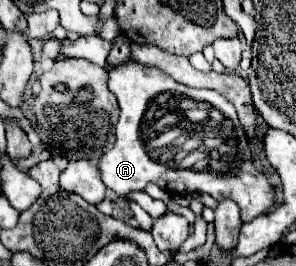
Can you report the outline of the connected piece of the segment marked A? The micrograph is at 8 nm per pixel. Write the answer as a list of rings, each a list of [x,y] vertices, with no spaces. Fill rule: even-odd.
[[[82,36],[78,40],[62,40],[62,54],[64,56],[72,56],[72,58],[86,58],[102,68],[108,70],[108,88],[110,92],[118,98],[118,106],[120,106],[120,120],[116,126],[116,144],[110,152],[104,154],[104,158],[100,158],[100,172],[102,172],[102,180],[108,188],[112,188],[118,196],[126,196],[130,192],[138,192],[144,190],[150,182],[158,184],[162,190],[170,192],[170,194],[194,194],[194,192],[206,192],[210,196],[214,196],[216,200],[234,200],[240,210],[242,210],[242,222],[250,222],[256,216],[268,212],[274,202],[276,202],[276,194],[272,184],[268,182],[268,178],[254,166],[252,154],[250,154],[250,144],[248,138],[238,122],[236,116],[236,108],[224,100],[222,94],[212,92],[212,90],[200,90],[200,88],[190,88],[184,86],[180,82],[176,82],[172,76],[168,76],[166,72],[158,70],[158,68],[150,68],[150,66],[142,66],[138,62],[128,62],[123,66],[108,66],[106,58],[110,52],[112,44],[108,40],[102,40],[98,36]],[[162,92],[172,92],[172,94],[182,94],[182,96],[190,96],[192,100],[202,100],[212,104],[216,110],[220,110],[226,118],[232,120],[234,124],[234,150],[232,154],[224,156],[224,172],[216,172],[216,170],[182,170],[182,168],[170,168],[168,164],[156,162],[154,158],[150,158],[150,154],[146,152],[144,140],[142,140],[142,120],[144,114],[148,110],[148,104]]]

